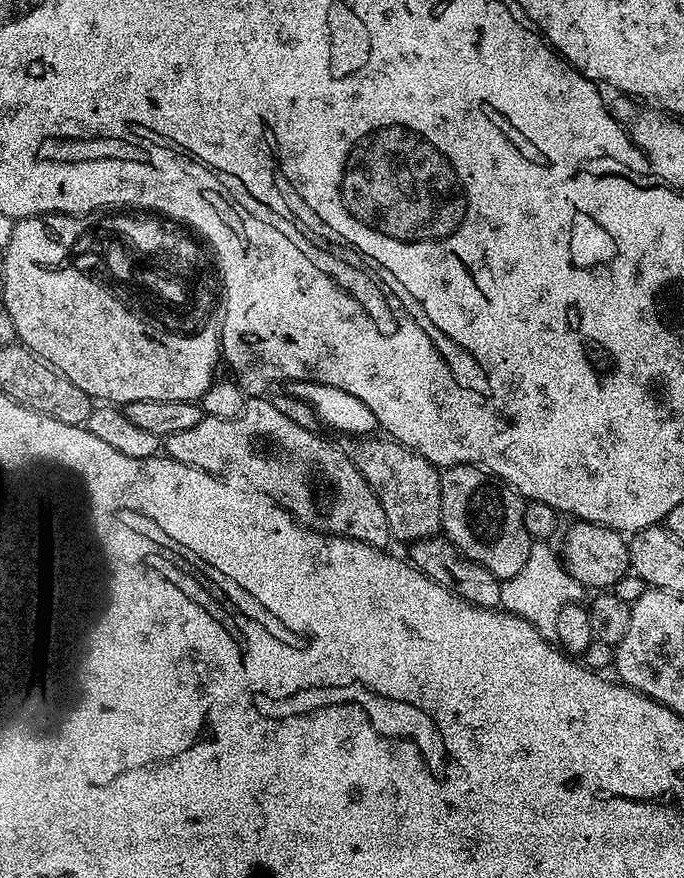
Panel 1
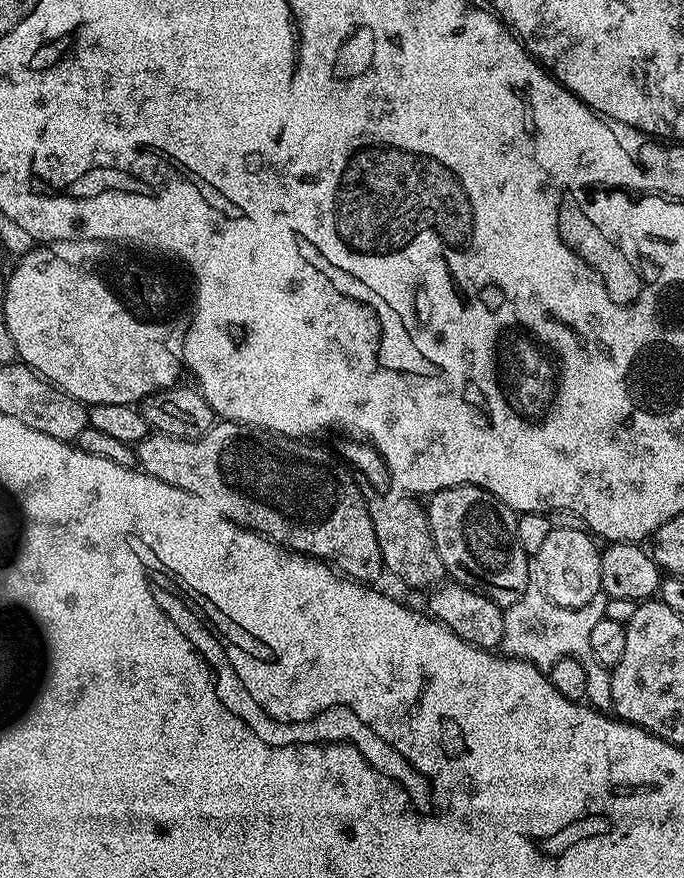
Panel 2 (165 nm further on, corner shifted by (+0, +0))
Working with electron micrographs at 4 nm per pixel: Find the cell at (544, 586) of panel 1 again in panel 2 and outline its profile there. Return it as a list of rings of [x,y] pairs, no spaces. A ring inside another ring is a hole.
[[[541,590],[525,592],[522,598],[518,598],[518,602],[509,604],[504,608],[504,633],[500,643],[503,655],[517,660],[529,660],[531,664],[535,664],[541,670],[551,668],[554,662],[558,662],[562,658],[573,656],[578,662],[582,662],[582,666],[586,670],[587,703],[605,714],[611,713],[612,673],[609,669],[600,665],[598,658],[594,658],[594,654],[590,650],[590,634],[594,631],[594,626],[597,622],[605,619],[604,611],[609,599],[610,597],[601,590],[595,594],[594,598],[591,598],[590,602],[586,602],[581,608],[563,608],[548,600],[546,594]]]

